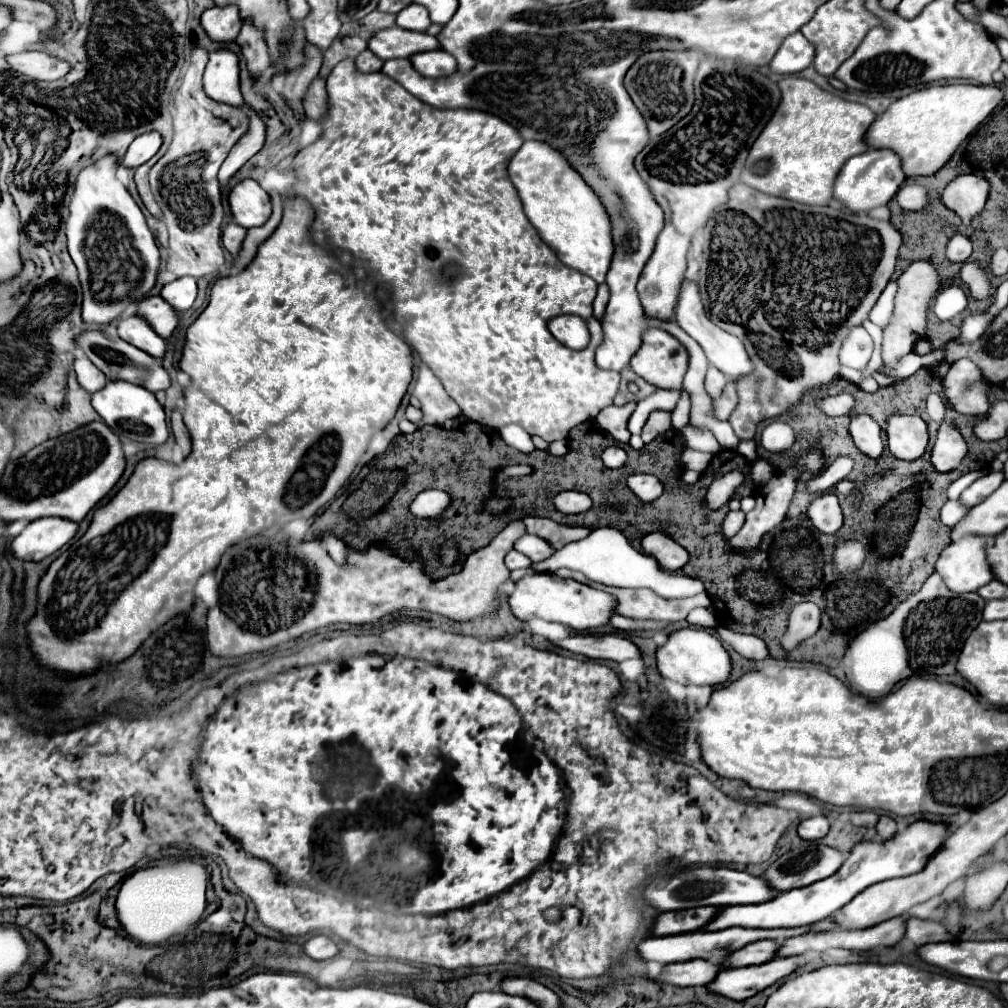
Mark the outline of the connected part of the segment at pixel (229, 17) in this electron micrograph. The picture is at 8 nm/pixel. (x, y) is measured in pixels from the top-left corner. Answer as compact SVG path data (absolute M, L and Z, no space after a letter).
M236 5L212 7L212 9L204 11L204 15L202 15L202 27L218 43L234 41L238 37L240 29L242 29L240 9Z

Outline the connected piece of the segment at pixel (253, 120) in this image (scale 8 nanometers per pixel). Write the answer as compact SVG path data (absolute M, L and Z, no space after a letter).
M244 105L242 109L244 109L244 113L246 113L246 117L248 117L248 131L246 131L246 133L240 137L240 141L232 147L228 159L226 159L226 161L222 163L222 167L220 167L218 179L220 179L220 185L222 185L222 187L228 183L228 179L230 179L252 155L256 155L256 153L262 149L264 139L266 139L266 125L264 125L264 121L258 117L258 113L256 113L252 107L248 107L248 105Z

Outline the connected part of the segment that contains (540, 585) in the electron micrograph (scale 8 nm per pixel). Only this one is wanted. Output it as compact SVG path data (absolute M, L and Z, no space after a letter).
M554 573L528 575L516 583L514 593L510 595L512 613L520 621L530 621L540 617L544 621L556 621L556 623L568 625L576 631L608 627L610 617L616 613L616 605L618 605L618 599L614 595L594 587L586 587L574 579L562 579Z

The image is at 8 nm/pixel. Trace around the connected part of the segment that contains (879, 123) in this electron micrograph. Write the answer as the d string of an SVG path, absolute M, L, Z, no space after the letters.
M956 83L926 87L894 101L868 127L864 141L870 149L892 149L900 157L906 177L934 175L1000 101L1002 91L990 85Z

